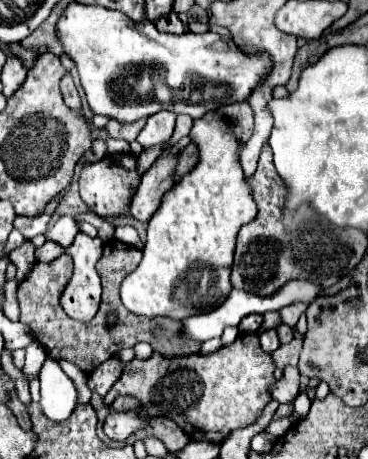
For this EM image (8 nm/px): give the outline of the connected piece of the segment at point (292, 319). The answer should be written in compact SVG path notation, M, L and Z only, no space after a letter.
M294 303L294 305L290 305L290 307L282 307L278 313L280 313L284 325L296 327L298 317L300 317L304 311L306 311L306 305L304 305L304 303Z

